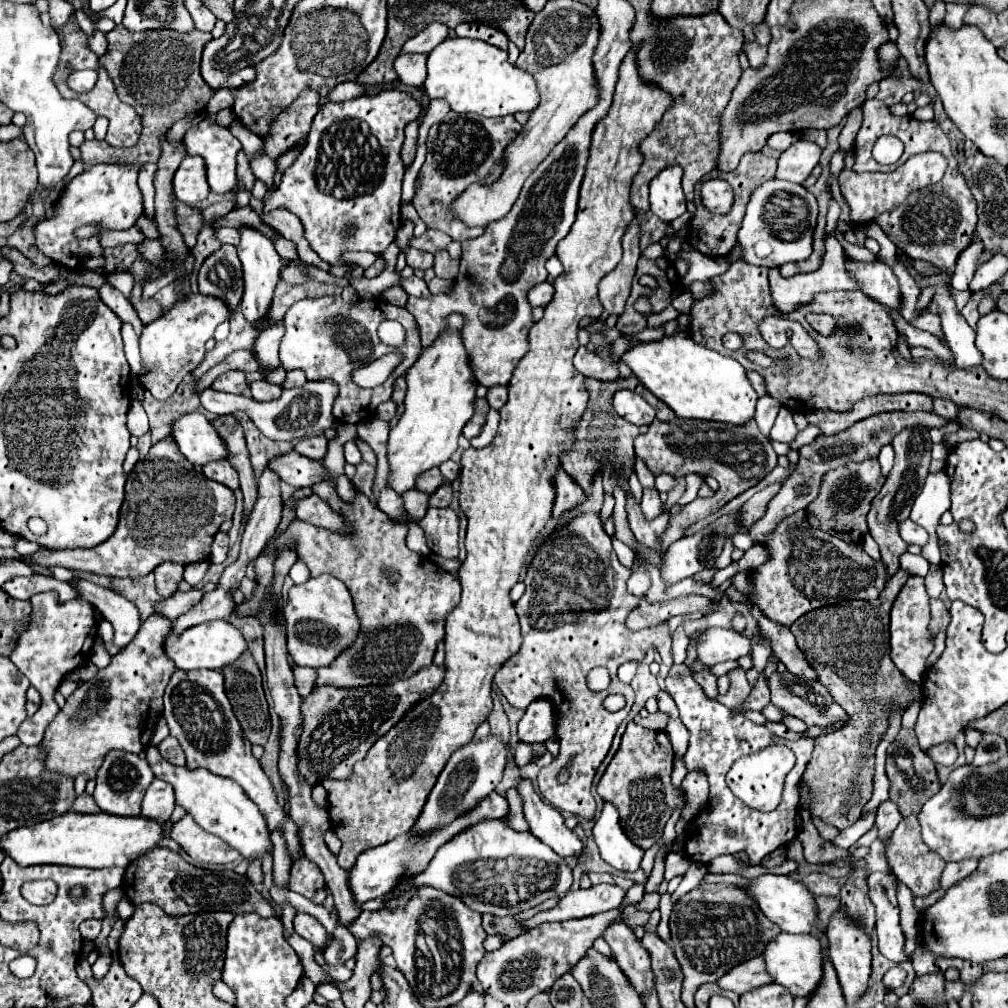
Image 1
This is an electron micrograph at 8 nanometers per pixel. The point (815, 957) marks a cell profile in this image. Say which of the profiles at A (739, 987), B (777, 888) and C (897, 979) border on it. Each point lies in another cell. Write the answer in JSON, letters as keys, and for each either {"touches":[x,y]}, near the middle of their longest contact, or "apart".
{"A":{"touches":[766,968]},"B":{"touches":[797,933]},"C":"apart"}

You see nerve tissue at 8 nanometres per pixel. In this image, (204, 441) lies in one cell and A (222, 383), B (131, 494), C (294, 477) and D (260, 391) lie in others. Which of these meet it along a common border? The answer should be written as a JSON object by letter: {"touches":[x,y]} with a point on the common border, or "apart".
{"A":"apart","B":{"touches":[185,457]},"C":"apart","D":"apart"}

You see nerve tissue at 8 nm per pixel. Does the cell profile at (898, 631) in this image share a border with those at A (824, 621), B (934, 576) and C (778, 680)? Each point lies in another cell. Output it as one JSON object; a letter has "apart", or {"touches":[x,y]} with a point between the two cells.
{"A":{"touches":[889,633]},"B":{"touches":[926,589]},"C":"apart"}

